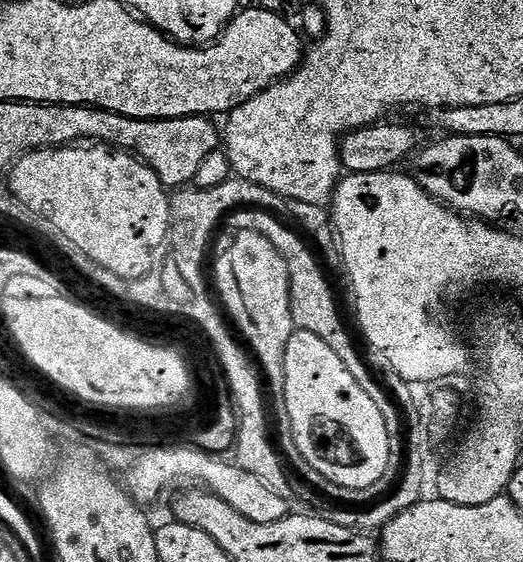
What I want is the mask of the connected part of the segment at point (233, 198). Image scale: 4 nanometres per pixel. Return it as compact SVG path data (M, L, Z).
M237 178L225 180L220 186L212 188L183 187L170 196L169 255L172 260L180 260L180 258L186 258L186 256L188 258L208 256L211 251L210 239L213 238L218 223L229 212L234 212L237 208L258 208L254 210L261 210L266 214L282 214L287 211L287 203L286 197L278 196L272 190L268 190L256 182L248 182Z

